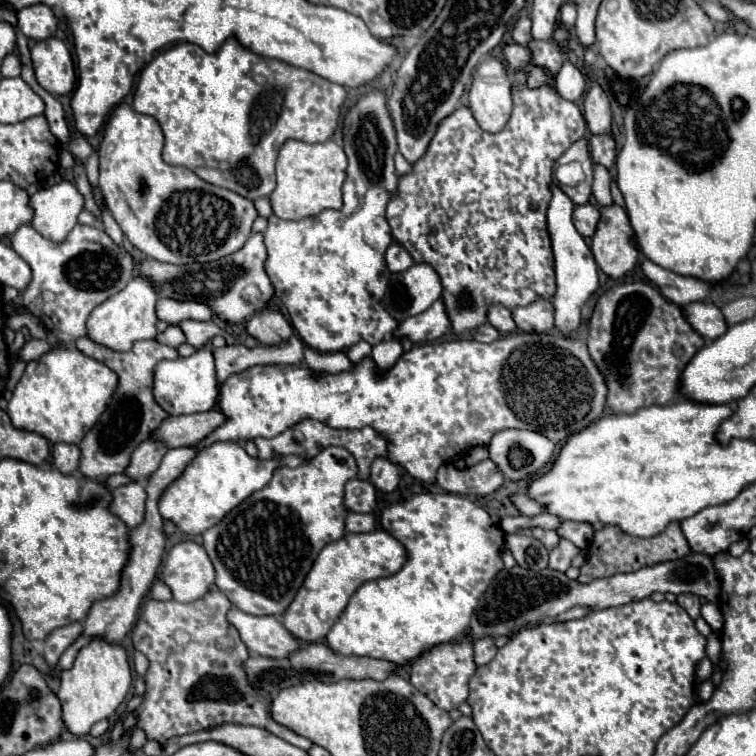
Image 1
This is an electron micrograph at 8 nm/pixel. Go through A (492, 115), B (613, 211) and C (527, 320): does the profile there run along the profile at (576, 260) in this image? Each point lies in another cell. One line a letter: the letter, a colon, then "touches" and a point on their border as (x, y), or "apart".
A: apart
B: touches (593, 257)
C: touches (553, 314)

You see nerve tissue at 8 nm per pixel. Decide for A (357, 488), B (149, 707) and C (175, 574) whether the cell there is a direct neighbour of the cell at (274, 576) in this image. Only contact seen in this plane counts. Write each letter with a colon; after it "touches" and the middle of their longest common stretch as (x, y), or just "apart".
A: touches (344, 493)
B: touches (225, 594)
C: touches (210, 560)

